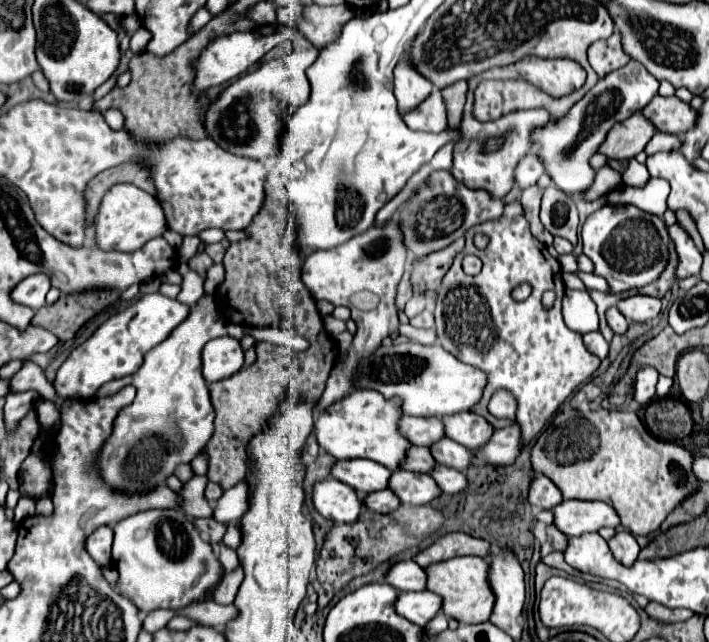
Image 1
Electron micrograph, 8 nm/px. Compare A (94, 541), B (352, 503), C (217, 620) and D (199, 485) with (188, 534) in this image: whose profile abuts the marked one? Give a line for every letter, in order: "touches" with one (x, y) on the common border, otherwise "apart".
A: touches (112, 544)
B: apart
C: touches (191, 604)
D: touches (186, 515)

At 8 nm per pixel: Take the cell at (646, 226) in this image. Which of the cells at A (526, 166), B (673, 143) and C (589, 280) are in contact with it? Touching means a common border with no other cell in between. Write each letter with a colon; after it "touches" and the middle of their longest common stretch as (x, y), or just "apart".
A: apart
B: apart
C: touches (604, 278)

